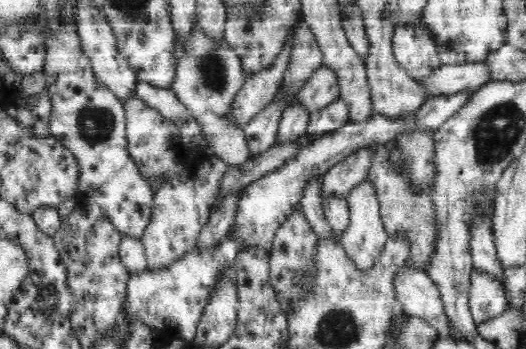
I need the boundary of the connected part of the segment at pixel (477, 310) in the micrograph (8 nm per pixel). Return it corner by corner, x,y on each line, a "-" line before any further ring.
474,269
468,292
469,308
476,325
496,320
509,309
502,284
484,271

